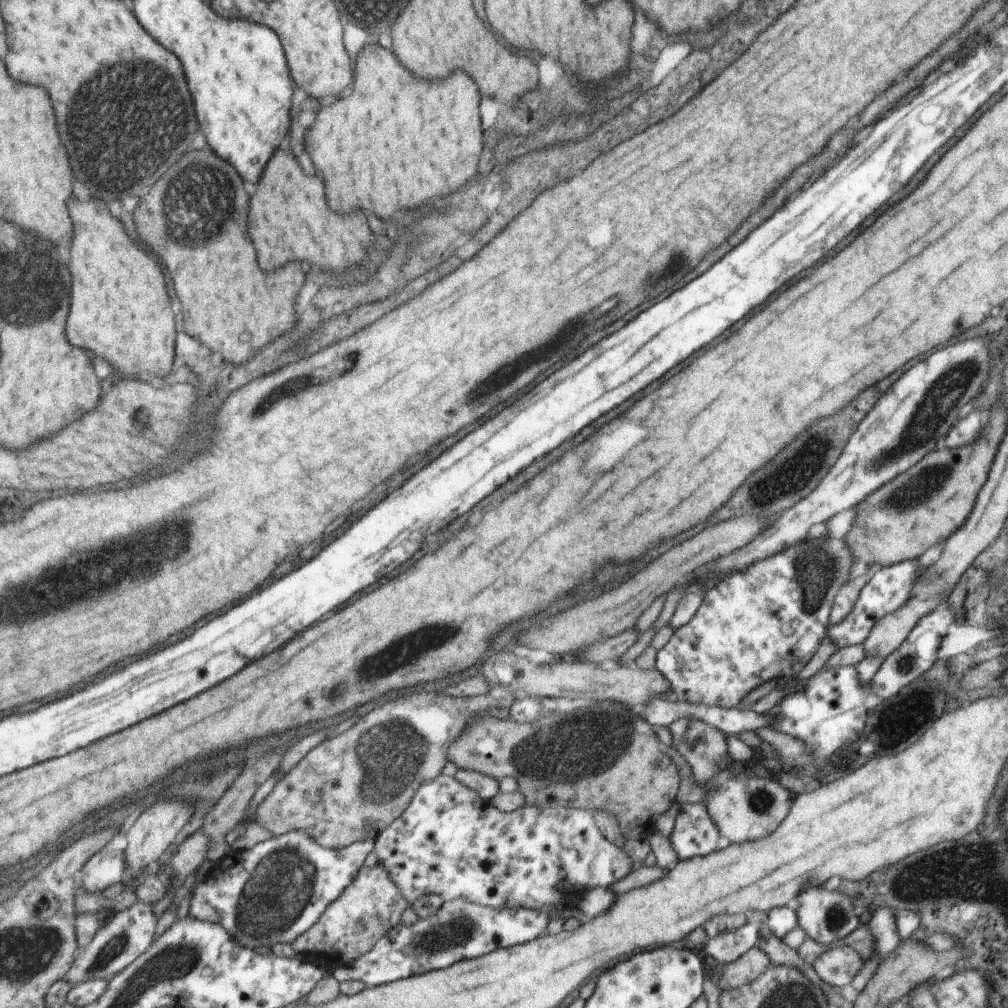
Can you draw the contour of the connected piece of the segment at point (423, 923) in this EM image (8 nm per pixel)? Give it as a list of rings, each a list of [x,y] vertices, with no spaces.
[[[463,898],[455,901],[444,901],[436,915],[424,920],[418,919],[412,926],[398,926],[388,932],[386,937],[374,946],[374,949],[364,953],[352,965],[343,965],[334,968],[332,972],[341,980],[361,980],[366,986],[375,987],[394,981],[400,981],[406,977],[414,977],[424,973],[430,973],[438,969],[446,969],[460,961],[474,960],[491,953],[497,948],[507,949],[514,945],[523,945],[525,942],[538,940],[546,934],[546,927],[550,917],[545,912],[530,909],[500,909],[470,904]]]

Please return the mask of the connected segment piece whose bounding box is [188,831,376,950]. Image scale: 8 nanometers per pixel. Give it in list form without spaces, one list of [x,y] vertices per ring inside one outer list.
[[[294,831],[278,837],[274,836],[274,838],[264,843],[257,844],[249,851],[244,851],[240,854],[230,854],[220,860],[219,863],[215,863],[206,880],[195,887],[188,916],[193,919],[220,923],[226,927],[232,935],[235,935],[236,940],[240,942],[240,946],[251,947],[252,950],[260,950],[260,946],[274,948],[277,943],[294,944],[298,938],[306,934],[314,925],[319,924],[320,919],[330,908],[331,904],[338,901],[342,894],[346,892],[347,888],[356,880],[356,877],[360,874],[360,869],[364,867],[363,864],[364,860],[366,860],[366,856],[375,848],[375,841],[375,839],[364,839],[345,849],[334,849],[333,847],[320,846],[319,843],[314,841],[305,831]]]

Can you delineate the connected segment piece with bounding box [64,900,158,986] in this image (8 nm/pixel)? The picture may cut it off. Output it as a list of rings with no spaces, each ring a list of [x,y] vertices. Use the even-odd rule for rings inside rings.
[[[139,900],[129,909],[116,913],[113,919],[97,932],[94,940],[82,948],[71,972],[64,979],[68,979],[73,986],[100,979],[108,979],[111,982],[134,964],[154,944],[154,936],[158,930],[158,918],[154,916],[154,910],[151,908],[154,904]]]

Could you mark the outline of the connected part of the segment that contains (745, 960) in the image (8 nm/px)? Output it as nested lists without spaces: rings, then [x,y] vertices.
[[[751,947],[740,958],[725,965],[721,974],[715,977],[715,982],[722,992],[731,991],[756,980],[770,963],[767,953],[761,947]]]

